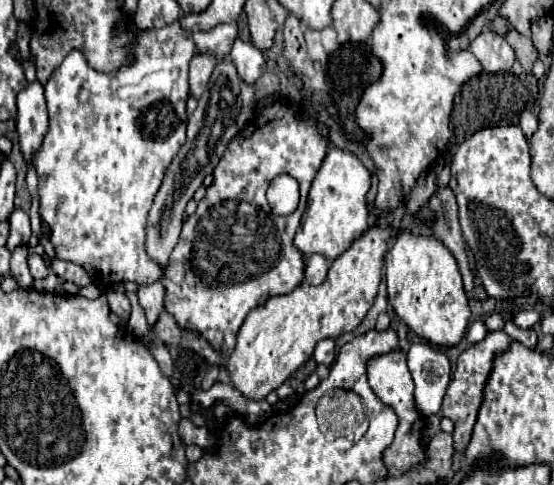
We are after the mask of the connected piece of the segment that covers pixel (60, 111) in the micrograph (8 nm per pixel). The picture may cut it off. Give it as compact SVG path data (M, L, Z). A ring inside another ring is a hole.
M178 21L164 25L160 29L148 29L144 33L140 33L140 43L136 47L136 59L132 65L110 71L110 73L100 73L96 69L92 69L84 55L80 51L70 51L66 55L66 59L62 61L62 65L52 73L52 77L48 79L46 87L44 87L44 95L46 95L46 105L48 105L48 115L50 115L50 131L44 137L44 143L40 147L40 151L34 155L34 167L38 173L38 189L40 189L40 217L42 221L46 221L50 225L50 243L54 245L56 257L62 261L72 261L80 267L84 267L84 271L92 277L92 283L98 287L112 287L116 283L122 281L134 281L136 285L148 285L154 283L156 279L160 279L164 275L164 269L158 267L154 261L150 261L150 257L144 251L144 231L146 231L146 217L148 211L152 207L152 199L164 179L164 173L170 167L172 157L178 153L178 149L184 145L186 139L186 123L188 123L188 115L186 115L186 99L188 99L188 65L190 59L194 57L194 41L192 37L180 27Z

